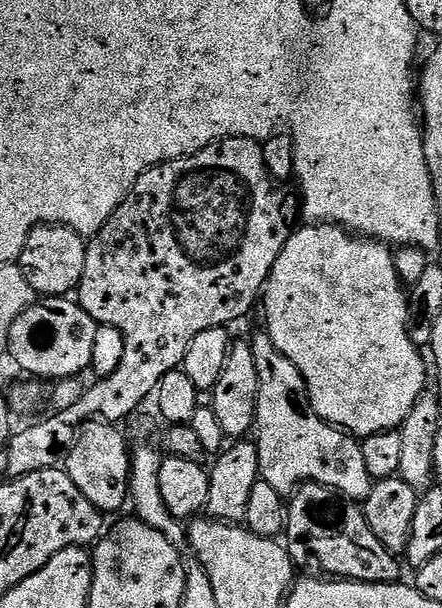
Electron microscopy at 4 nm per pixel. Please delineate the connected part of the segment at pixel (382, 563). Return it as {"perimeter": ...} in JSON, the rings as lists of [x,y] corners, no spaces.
{"perimeter":[[[306,483],[292,494],[288,506],[287,548],[294,562],[301,563],[305,553],[310,553],[321,564],[320,572],[333,579],[362,581],[364,585],[395,585],[402,580],[401,565],[397,562],[400,560],[379,543],[358,502],[336,491]]]}

